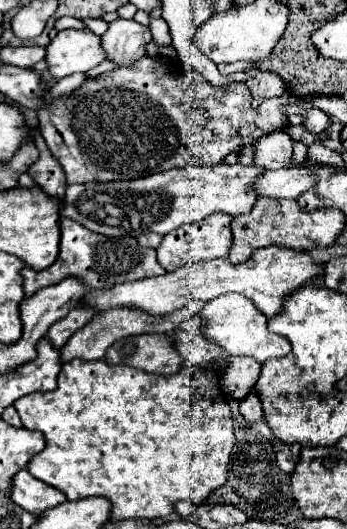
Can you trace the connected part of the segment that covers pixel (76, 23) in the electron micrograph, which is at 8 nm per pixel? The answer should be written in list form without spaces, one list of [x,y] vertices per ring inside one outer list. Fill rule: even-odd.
[[[61,17],[57,23],[55,23],[55,29],[61,31],[61,29],[87,29],[83,21],[79,19],[71,19],[71,17]]]

